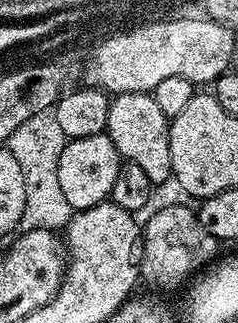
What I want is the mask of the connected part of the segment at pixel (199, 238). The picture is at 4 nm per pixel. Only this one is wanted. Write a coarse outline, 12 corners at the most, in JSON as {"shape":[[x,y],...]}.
{"shape":[[184,205],[143,226],[139,276],[174,289],[220,242]]}

